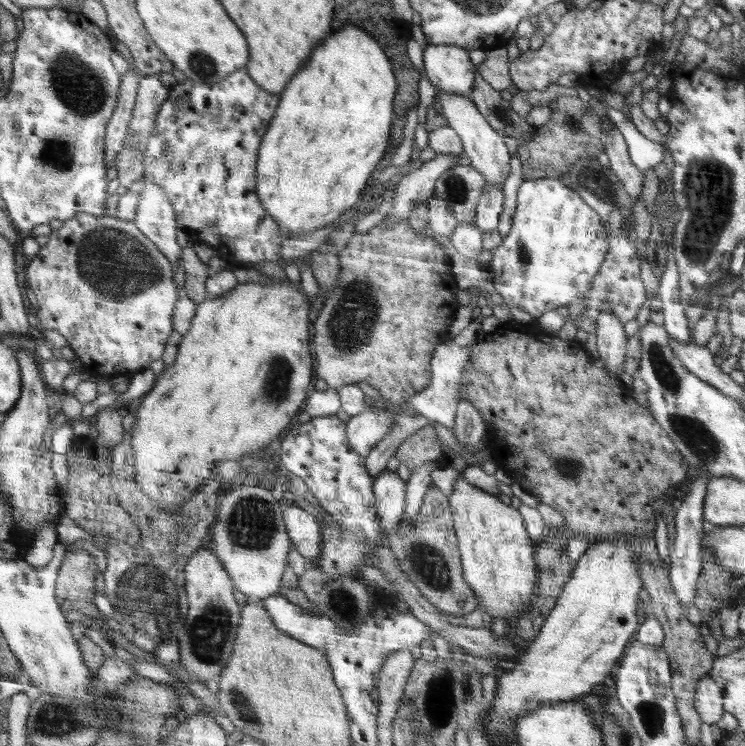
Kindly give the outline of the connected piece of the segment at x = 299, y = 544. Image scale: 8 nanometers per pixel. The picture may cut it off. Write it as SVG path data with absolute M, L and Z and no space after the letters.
M288 502L284 512L284 524L288 528L290 540L295 550L308 562L316 563L323 554L322 530L320 524L298 507L298 504Z

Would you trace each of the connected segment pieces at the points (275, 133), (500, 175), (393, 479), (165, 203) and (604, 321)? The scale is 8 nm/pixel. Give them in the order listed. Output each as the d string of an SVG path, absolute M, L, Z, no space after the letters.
M346 26L346 28L338 30L336 36L332 40L328 40L328 44L324 44L324 48L320 48L320 52L316 52L316 60L312 60L312 64L308 64L308 68L304 68L304 72L300 72L300 76L296 76L296 80L292 80L292 88L282 92L275 118L271 120L271 126L263 136L263 142L260 143L258 171L256 172L256 196L260 196L260 204L264 206L268 216L282 230L287 229L287 232L290 232L290 237L299 237L300 234L324 228L326 224L334 222L340 214L344 214L348 208L352 208L358 202L360 192L368 182L368 176L372 174L372 170L376 168L376 164L380 162L380 158L386 150L386 142L390 138L392 100L395 98L395 91L394 74L390 69L387 57L382 52L382 48L376 44L376 40L356 26Z
M438 93L437 97L442 103L442 115L461 138L467 164L484 178L486 186L503 187L510 174L510 152L506 148L503 136L490 126L466 96Z
M384 470L374 481L376 519L386 534L401 523L406 506L406 483L398 472Z
M143 176L144 188L140 192L140 201L136 209L136 228L144 233L160 251L164 252L176 268L181 258L181 248L178 246L178 220L175 209L172 208L164 189L152 180Z
M599 311L595 333L599 359L604 362L604 372L608 376L619 376L624 371L627 354L626 332L611 311Z

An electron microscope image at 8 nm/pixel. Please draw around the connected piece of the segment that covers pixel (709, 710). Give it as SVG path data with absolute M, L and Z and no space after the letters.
M709 674L698 679L695 709L703 723L717 724L724 715L722 688Z

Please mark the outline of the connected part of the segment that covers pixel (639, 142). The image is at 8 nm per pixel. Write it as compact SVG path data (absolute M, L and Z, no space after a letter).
M605 104L603 108L605 116L623 133L630 160L643 174L658 164L664 163L664 158L670 153L666 142L648 140L646 136L642 136L633 122L627 120L620 109L611 108L608 104Z

